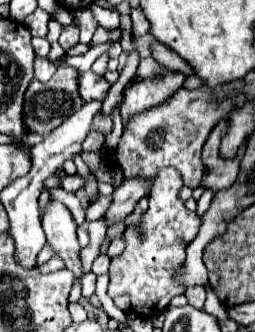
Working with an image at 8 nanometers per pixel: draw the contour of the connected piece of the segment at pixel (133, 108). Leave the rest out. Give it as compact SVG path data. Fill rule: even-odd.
M165 73L165 77L161 79L151 79L151 81L137 81L133 83L127 93L125 93L125 101L121 105L121 119L123 125L135 115L135 113L143 113L151 107L163 105L167 99L171 99L177 89L181 89L185 85L185 75L183 73Z

